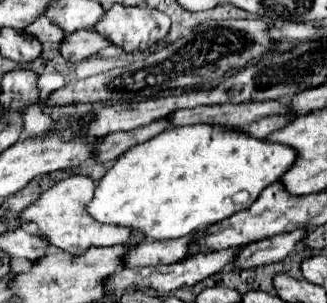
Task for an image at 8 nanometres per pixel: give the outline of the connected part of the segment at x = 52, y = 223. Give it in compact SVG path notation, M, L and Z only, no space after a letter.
M75 174L69 176L61 182L57 182L55 186L51 186L49 190L41 192L37 196L37 200L33 200L19 216L21 224L27 222L35 222L37 224L37 234L49 244L55 246L63 252L69 252L71 256L81 256L85 254L91 246L115 246L115 244L125 244L131 236L129 230L123 230L121 226L101 226L99 222L95 222L93 218L87 218L87 214L83 214L83 206L91 200L91 194L95 192L95 182L87 176Z

